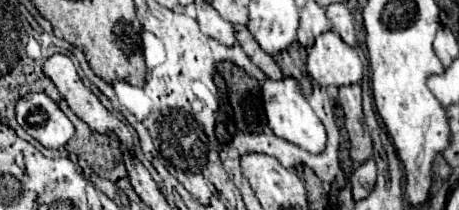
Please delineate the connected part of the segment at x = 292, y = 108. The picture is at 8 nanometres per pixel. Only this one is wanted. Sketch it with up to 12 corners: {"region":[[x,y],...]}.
{"region":[[292,77],[262,85],[276,137],[312,155],[326,129]]}

